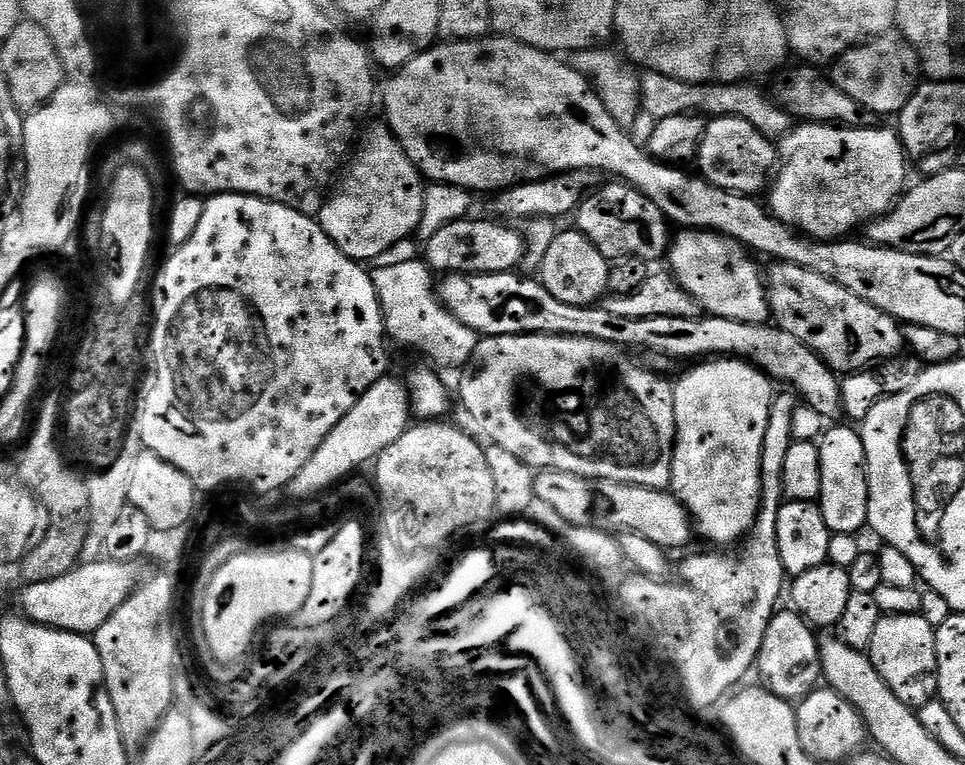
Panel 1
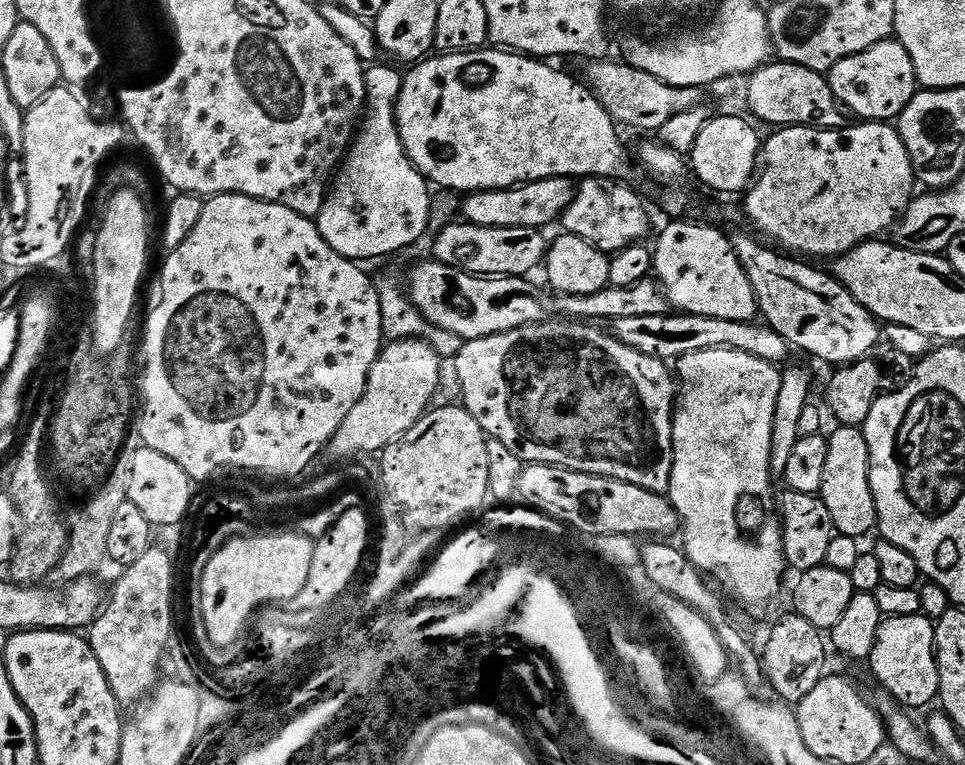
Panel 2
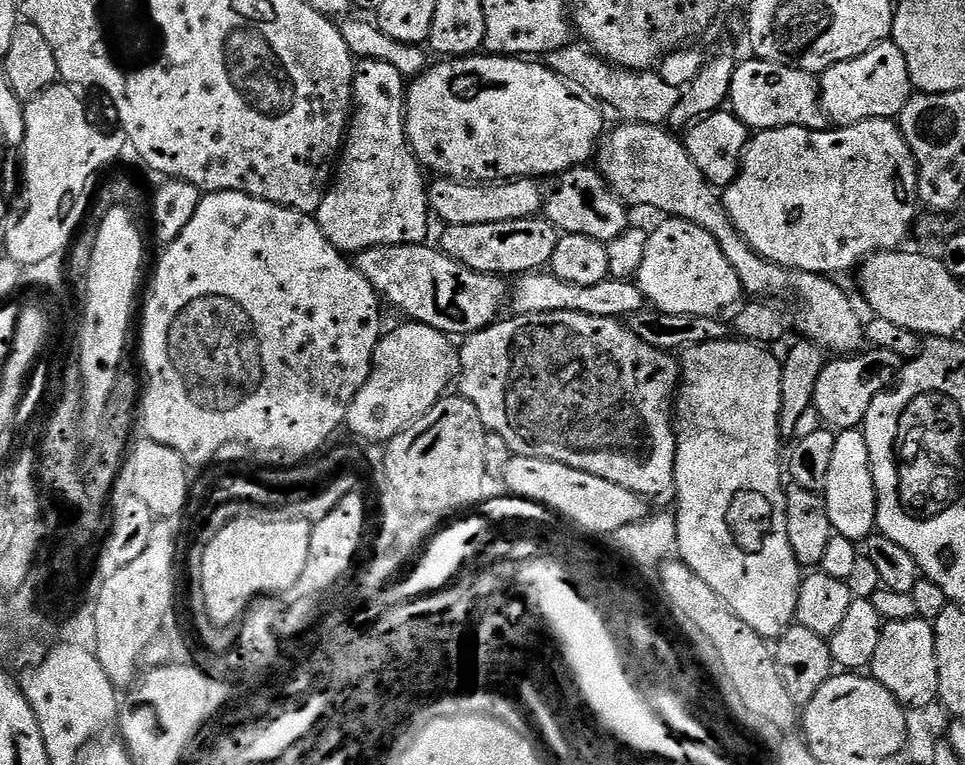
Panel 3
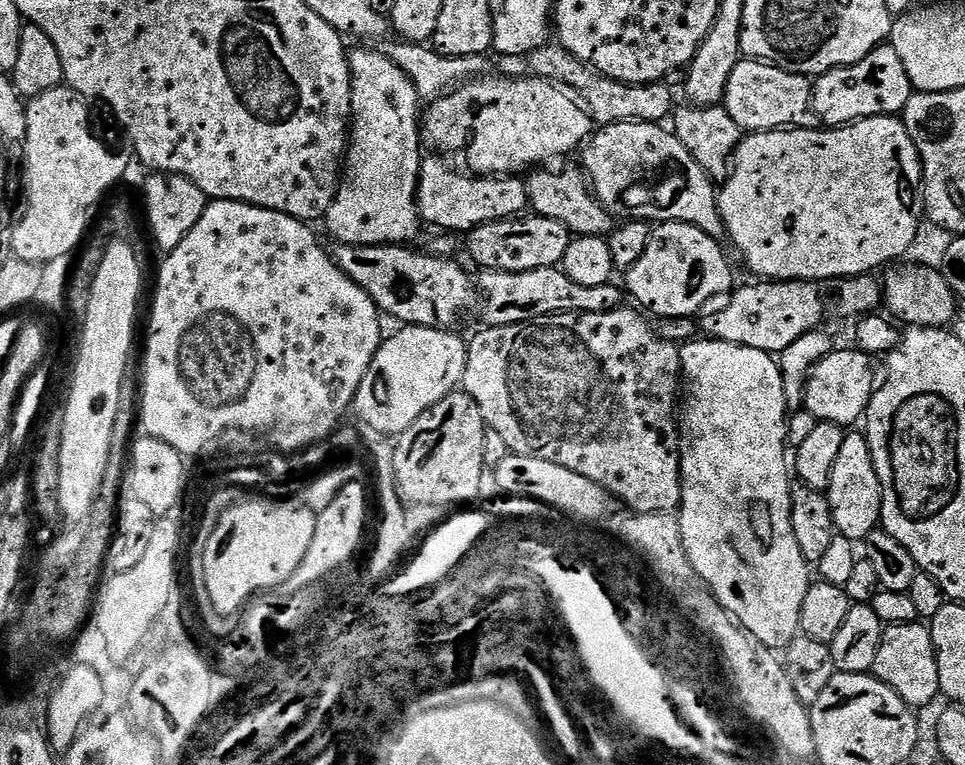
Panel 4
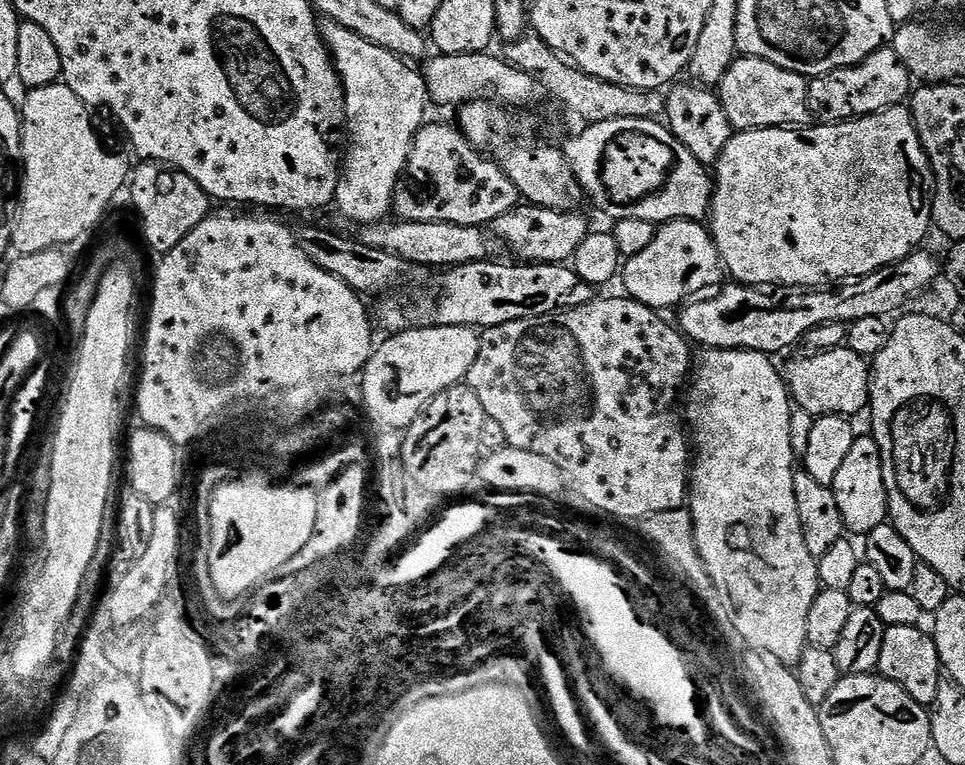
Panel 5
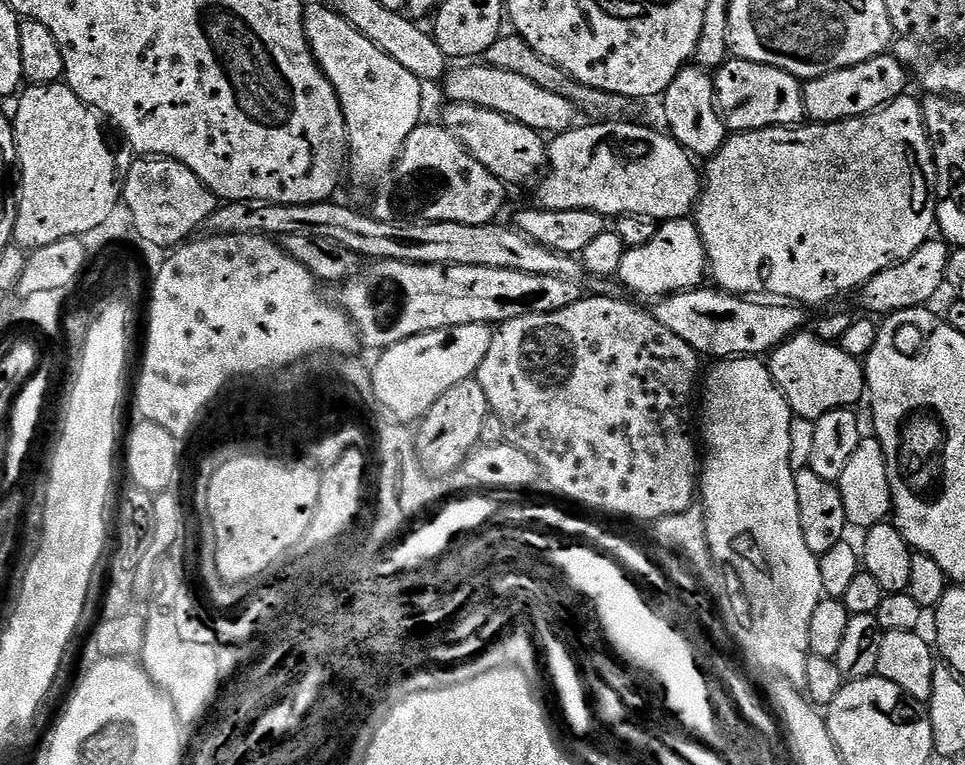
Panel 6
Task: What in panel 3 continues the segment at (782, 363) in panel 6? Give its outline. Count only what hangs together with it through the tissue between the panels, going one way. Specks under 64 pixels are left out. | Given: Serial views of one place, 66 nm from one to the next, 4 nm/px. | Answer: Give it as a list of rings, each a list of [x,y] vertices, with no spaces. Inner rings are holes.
[[[872,348],[867,351],[832,358],[824,365],[812,403],[818,410],[821,421],[829,429],[860,428],[864,416],[870,410],[870,402],[874,402],[880,392],[891,389],[894,381],[904,371],[905,357],[894,354],[894,350]]]

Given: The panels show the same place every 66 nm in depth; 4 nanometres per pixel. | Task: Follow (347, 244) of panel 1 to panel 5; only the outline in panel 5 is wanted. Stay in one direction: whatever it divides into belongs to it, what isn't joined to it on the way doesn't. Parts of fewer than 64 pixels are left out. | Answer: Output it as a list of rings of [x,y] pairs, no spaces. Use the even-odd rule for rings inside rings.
[[[324,20],[320,24],[320,35],[332,54],[336,73],[340,75],[344,87],[346,132],[352,135],[352,149],[349,152],[347,149],[342,160],[342,175],[336,187],[334,208],[355,226],[379,224],[387,221],[393,211],[392,200],[408,167],[412,142],[426,123],[424,111],[430,108],[426,82],[417,69],[416,72],[412,69],[415,67],[411,63],[395,56],[390,50],[382,50],[382,46],[374,46],[374,42],[366,42],[366,38],[354,34],[349,28],[338,26],[333,20]]]

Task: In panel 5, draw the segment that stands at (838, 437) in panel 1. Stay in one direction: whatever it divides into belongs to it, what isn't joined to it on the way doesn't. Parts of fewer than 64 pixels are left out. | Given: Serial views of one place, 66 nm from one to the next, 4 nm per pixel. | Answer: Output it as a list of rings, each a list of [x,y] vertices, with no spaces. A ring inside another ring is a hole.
[[[871,434],[857,435],[847,457],[838,469],[831,486],[834,498],[838,498],[838,510],[842,510],[842,522],[849,533],[857,532],[860,538],[870,530],[882,526],[889,519],[886,478],[882,478],[882,454],[878,442]]]

